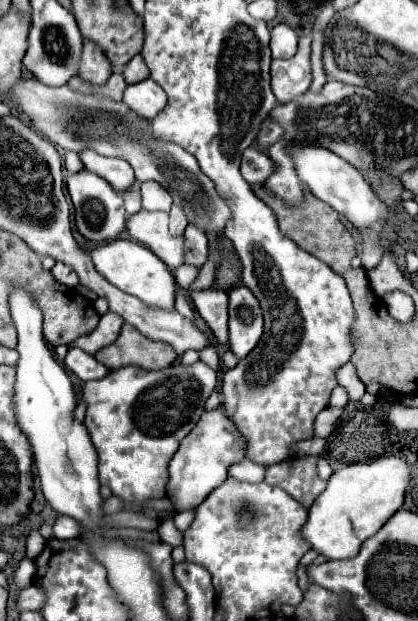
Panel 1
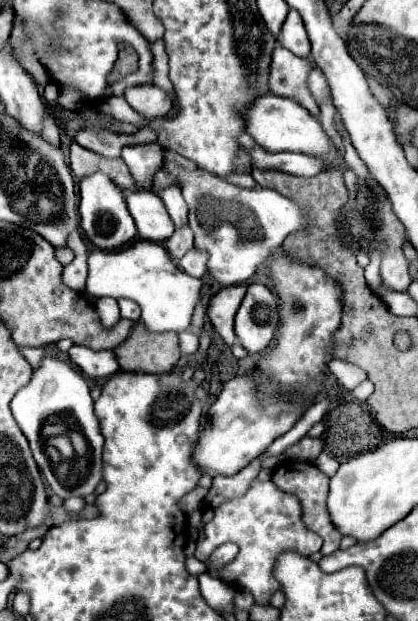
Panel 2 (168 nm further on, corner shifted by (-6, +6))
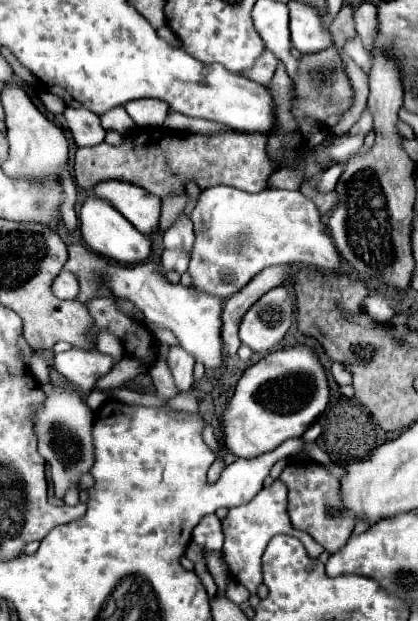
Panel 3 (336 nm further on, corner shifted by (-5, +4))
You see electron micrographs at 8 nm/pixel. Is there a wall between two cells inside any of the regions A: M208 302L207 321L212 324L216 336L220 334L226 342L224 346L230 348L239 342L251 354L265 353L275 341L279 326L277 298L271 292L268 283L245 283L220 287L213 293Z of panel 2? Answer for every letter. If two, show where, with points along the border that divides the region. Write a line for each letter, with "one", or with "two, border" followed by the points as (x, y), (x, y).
A: two, border (247, 285), (234, 314), (233, 330), (237, 341)

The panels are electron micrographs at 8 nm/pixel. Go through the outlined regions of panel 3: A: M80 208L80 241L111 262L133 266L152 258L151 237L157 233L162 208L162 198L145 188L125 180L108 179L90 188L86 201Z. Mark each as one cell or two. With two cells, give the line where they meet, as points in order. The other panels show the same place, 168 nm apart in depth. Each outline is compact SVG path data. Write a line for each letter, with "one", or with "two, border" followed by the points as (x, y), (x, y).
A: two, border (88, 194), (103, 199), (139, 231), (151, 236)

